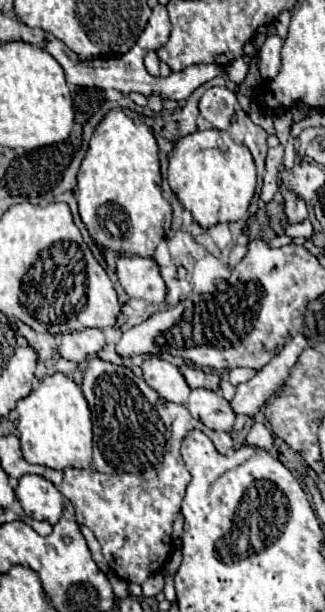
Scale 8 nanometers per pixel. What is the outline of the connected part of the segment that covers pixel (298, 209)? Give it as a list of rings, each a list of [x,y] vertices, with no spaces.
[[[281,186],[281,196],[283,196],[283,206],[285,206],[285,214],[289,222],[301,222],[307,218],[307,208],[305,208],[303,198],[293,194],[285,186]]]

